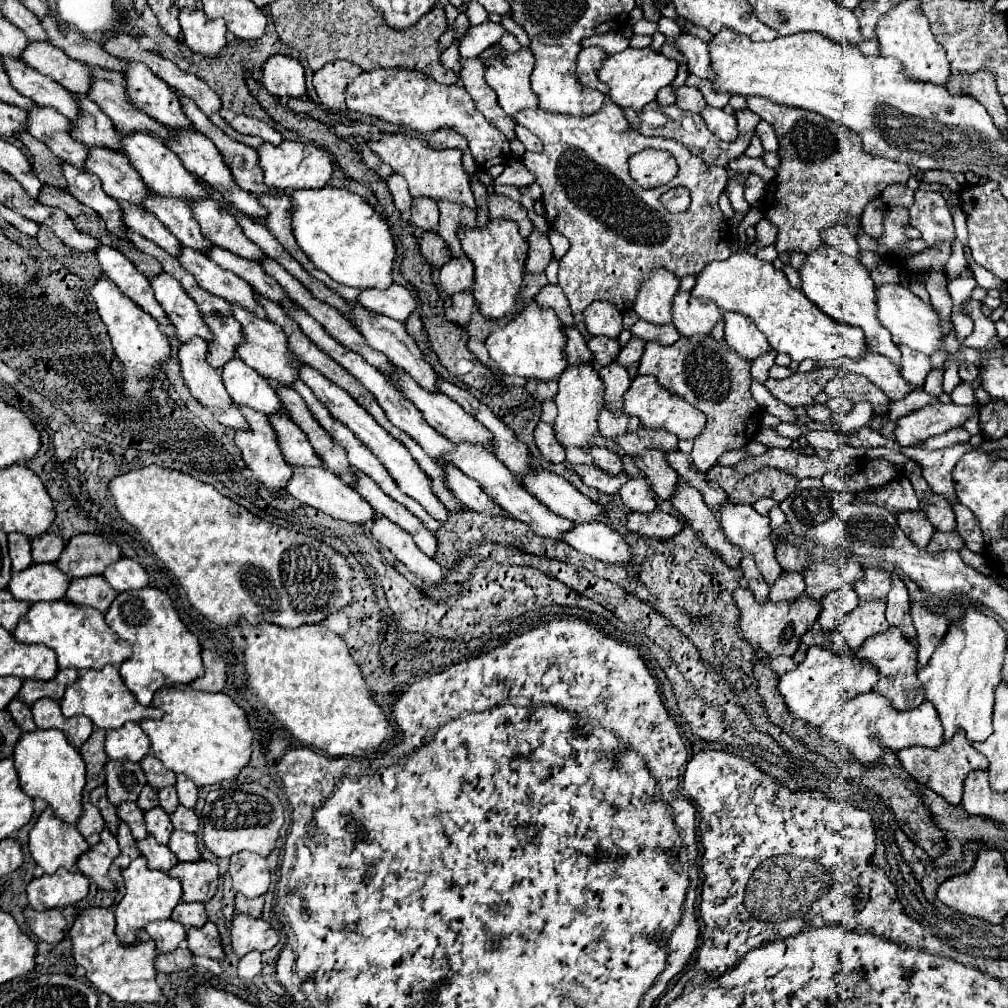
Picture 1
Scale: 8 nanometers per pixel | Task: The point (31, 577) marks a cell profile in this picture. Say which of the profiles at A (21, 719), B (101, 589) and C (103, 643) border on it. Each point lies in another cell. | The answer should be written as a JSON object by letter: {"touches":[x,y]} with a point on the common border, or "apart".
{"A":"apart","B":{"touches":[67,588]},"C":{"touches":[47,601]}}

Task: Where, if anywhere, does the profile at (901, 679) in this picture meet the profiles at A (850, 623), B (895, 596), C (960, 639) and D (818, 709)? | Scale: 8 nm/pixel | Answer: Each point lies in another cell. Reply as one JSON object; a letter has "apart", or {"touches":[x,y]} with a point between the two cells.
{"A":{"touches":[872,635]},"B":{"touches":[903,634]},"C":{"touches":[920,682]},"D":{"touches":[874,666]}}

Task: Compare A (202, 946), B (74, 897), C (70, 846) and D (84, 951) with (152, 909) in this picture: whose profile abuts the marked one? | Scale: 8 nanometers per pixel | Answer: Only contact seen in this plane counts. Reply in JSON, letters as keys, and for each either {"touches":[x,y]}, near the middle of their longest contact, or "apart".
{"A":"apart","B":"apart","C":"apart","D":{"touches":[118,937]}}

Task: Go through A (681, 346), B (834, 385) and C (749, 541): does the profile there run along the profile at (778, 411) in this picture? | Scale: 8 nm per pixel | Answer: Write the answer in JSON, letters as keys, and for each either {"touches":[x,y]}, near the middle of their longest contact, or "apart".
{"A":{"touches":[754,398]},"B":"apart","C":"apart"}

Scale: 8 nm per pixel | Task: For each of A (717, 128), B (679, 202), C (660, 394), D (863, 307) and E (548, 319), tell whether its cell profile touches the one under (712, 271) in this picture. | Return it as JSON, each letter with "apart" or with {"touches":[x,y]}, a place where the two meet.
{"A":"apart","B":"apart","C":"apart","D":{"touches":[835,318]},"E":"apart"}

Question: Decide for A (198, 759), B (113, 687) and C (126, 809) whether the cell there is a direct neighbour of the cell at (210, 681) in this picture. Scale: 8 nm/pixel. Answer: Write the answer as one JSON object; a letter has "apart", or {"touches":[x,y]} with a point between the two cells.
{"A":{"touches":[204,691]},"B":"apart","C":"apart"}

